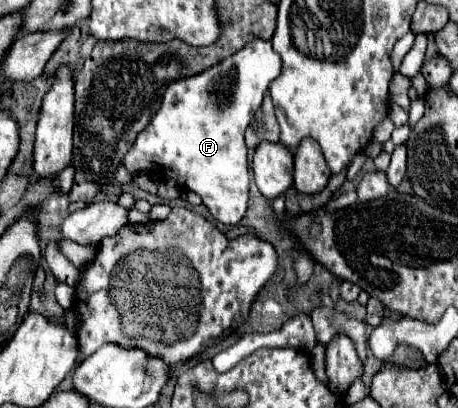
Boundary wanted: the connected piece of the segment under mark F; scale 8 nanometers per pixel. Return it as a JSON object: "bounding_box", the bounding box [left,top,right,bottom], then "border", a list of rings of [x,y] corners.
{"bounding_box":[124,40,282,224],"border":[[[250,40],[234,56],[202,74],[174,80],[162,98],[160,110],[136,136],[124,156],[130,176],[148,172],[158,180],[174,178],[182,188],[202,196],[212,216],[236,224],[248,204],[248,160],[244,132],[262,104],[268,84],[280,76],[282,58],[266,40]]]}

